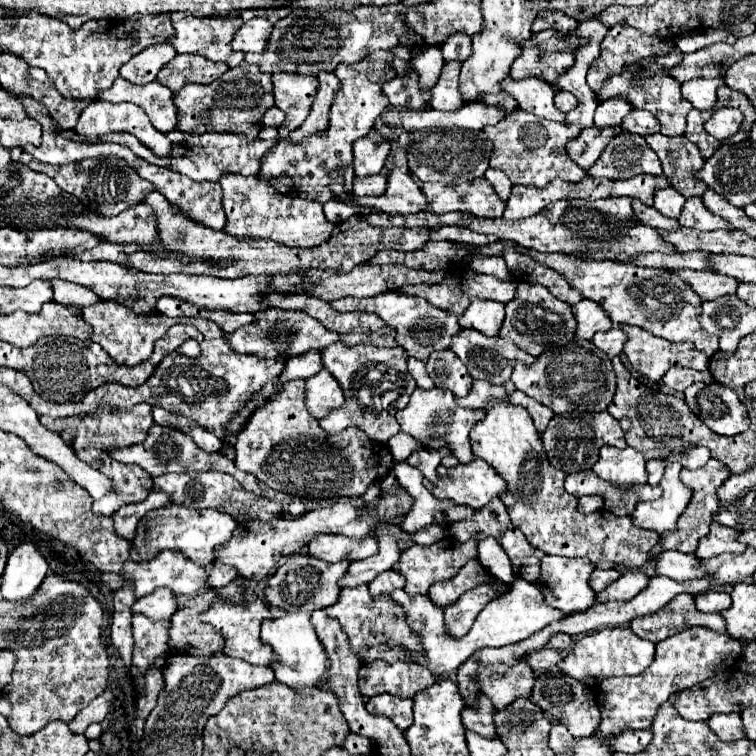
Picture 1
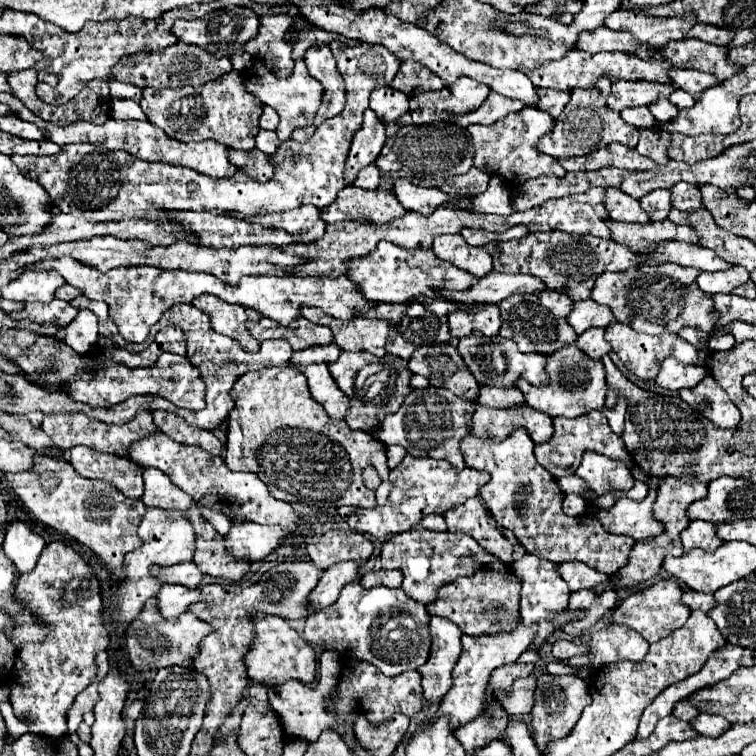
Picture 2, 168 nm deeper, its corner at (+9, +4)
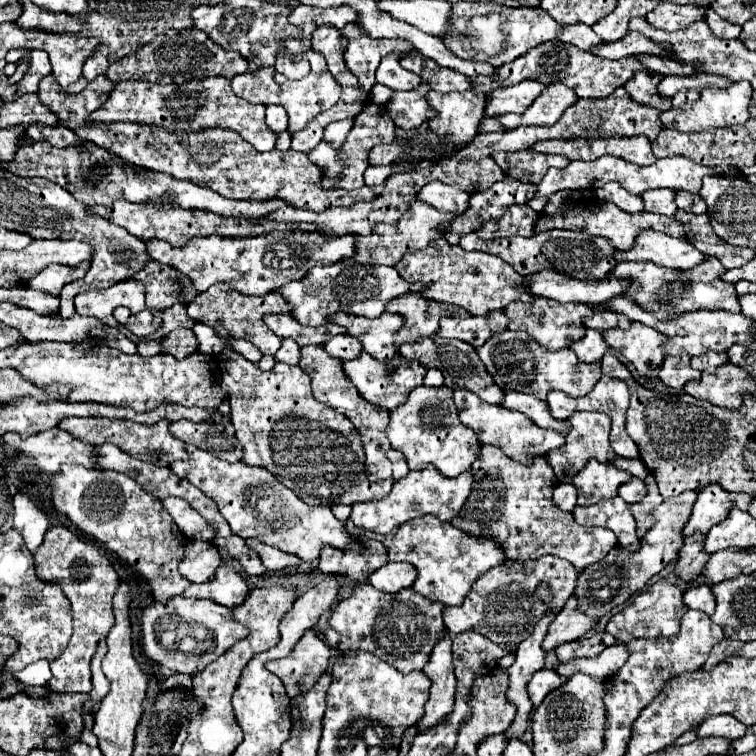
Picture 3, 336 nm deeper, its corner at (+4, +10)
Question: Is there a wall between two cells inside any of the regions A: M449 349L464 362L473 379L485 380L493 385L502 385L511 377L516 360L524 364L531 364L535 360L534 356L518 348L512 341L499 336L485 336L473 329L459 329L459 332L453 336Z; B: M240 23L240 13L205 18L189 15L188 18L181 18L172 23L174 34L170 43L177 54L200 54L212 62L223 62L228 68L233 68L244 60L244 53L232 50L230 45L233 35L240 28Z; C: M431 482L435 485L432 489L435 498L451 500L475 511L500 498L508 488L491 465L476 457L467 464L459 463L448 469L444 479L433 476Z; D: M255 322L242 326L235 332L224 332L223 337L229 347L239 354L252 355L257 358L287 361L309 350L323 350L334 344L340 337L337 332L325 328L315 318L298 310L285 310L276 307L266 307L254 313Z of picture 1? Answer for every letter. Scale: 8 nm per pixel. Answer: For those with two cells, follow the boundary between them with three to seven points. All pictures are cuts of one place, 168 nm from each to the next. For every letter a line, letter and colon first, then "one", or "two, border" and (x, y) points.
A: one
B: one
C: one
D: one

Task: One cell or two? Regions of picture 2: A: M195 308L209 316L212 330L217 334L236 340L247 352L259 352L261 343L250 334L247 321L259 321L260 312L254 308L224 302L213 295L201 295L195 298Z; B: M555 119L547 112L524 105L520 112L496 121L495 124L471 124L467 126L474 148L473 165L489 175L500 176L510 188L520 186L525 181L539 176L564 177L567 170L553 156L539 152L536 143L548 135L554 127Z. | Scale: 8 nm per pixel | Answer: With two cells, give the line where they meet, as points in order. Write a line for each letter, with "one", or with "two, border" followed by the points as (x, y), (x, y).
A: one
B: one

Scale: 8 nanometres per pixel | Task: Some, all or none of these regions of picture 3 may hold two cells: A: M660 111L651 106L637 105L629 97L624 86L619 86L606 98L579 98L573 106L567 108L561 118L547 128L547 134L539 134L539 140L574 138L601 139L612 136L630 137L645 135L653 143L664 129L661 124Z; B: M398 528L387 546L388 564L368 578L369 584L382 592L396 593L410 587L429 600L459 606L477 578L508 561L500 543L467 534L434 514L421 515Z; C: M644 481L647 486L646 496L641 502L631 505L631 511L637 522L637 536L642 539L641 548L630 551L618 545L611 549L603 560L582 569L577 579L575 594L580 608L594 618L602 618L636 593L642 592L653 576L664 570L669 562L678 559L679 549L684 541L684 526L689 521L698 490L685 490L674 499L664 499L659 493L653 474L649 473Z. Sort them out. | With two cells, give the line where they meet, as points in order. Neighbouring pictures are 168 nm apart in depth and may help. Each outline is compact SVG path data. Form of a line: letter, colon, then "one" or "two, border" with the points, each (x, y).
A: one
B: two, border (388, 562), (405, 561), (412, 565), (416, 571), (416, 576), (410, 586)
C: two, border (663, 498), (651, 511), (653, 522), (642, 539)

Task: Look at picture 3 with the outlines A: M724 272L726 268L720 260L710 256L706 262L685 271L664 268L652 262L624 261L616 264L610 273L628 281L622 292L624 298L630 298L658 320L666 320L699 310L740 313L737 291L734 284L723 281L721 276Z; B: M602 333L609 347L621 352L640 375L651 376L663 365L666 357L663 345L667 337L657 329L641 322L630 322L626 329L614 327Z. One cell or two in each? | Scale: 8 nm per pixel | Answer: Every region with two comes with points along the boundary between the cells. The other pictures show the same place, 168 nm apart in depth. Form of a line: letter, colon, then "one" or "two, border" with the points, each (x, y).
A: one
B: one

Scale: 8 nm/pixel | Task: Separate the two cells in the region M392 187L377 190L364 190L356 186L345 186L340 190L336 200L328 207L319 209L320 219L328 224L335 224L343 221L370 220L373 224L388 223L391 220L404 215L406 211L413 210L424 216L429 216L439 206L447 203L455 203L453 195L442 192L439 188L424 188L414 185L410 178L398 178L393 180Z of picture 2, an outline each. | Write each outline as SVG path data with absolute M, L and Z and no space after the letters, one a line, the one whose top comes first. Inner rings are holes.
M400 177L393 180L392 184L394 194L404 209L420 212L424 216L429 216L439 206L456 202L453 195L442 192L439 188L418 187L410 178Z
M352 185L340 190L336 200L328 207L319 209L319 215L326 225L361 219L381 224L396 220L406 211L392 187L387 190L364 190Z

